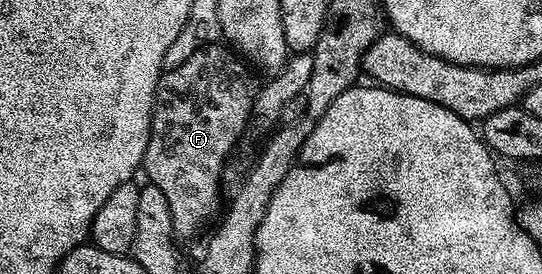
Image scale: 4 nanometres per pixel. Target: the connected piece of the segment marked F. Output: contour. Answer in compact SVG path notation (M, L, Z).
M209 44L196 50L190 60L178 64L172 70L164 70L156 85L150 140L146 144L142 170L148 173L147 181L160 188L166 196L170 204L173 232L181 239L190 237L211 216L220 198L220 173L224 170L224 161L231 156L248 121L253 121L258 86L252 83L248 73L249 67L227 45Z

